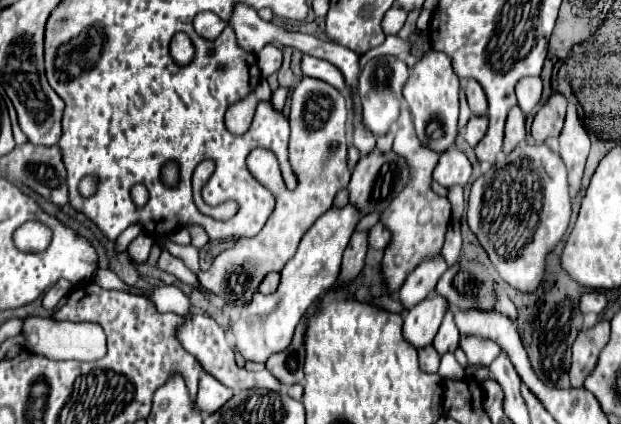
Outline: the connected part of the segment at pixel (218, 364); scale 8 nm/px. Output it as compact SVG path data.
M185 314L183 316L183 324L177 326L177 340L181 342L181 346L197 358L197 362L201 364L201 368L205 372L209 372L213 378L221 380L221 384L225 384L231 390L245 390L245 388L267 388L267 390L281 390L283 384L269 372L269 370L261 370L261 372L249 372L245 368L239 368L235 364L235 354L231 344L225 338L225 330L209 316L205 314Z

